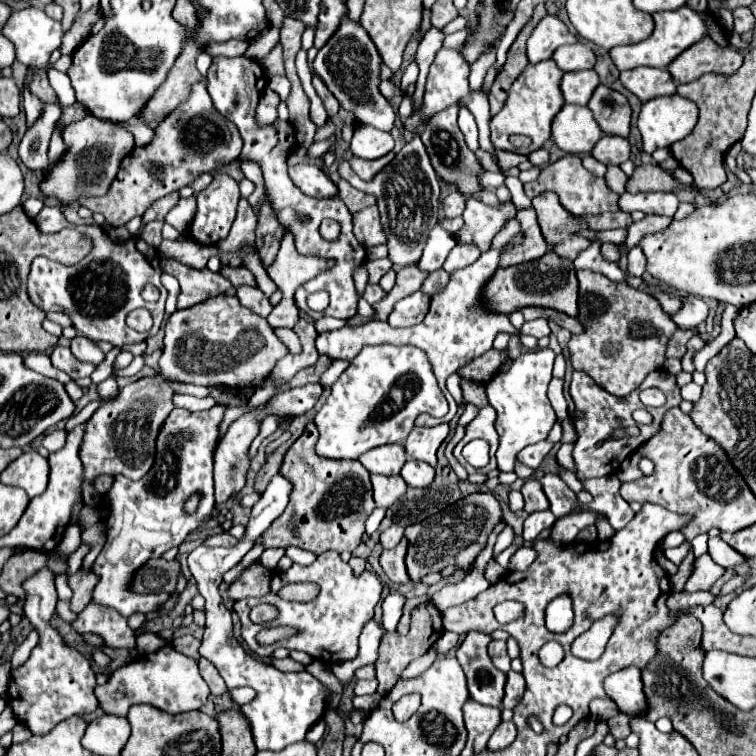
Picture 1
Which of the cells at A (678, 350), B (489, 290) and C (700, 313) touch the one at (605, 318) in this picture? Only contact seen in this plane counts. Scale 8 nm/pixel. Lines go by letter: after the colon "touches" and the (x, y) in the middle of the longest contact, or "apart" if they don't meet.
A: touches (667, 344)
B: touches (578, 293)
C: touches (673, 321)

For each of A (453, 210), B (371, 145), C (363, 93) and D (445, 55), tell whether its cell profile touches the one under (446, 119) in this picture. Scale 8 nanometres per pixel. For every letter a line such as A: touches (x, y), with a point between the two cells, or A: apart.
A: touches (463, 194)
B: apart
C: apart
D: touches (438, 111)

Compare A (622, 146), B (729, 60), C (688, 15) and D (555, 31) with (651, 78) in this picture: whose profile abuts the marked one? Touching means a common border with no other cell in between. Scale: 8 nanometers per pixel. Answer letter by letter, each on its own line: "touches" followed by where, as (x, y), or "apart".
A: apart
B: touches (671, 76)
C: touches (644, 65)
D: apart

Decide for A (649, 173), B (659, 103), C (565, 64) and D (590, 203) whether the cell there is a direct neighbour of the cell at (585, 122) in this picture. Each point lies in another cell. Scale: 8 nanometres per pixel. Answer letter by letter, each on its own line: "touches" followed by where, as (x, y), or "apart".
A: apart
B: apart
C: apart
D: touches (574, 154)

